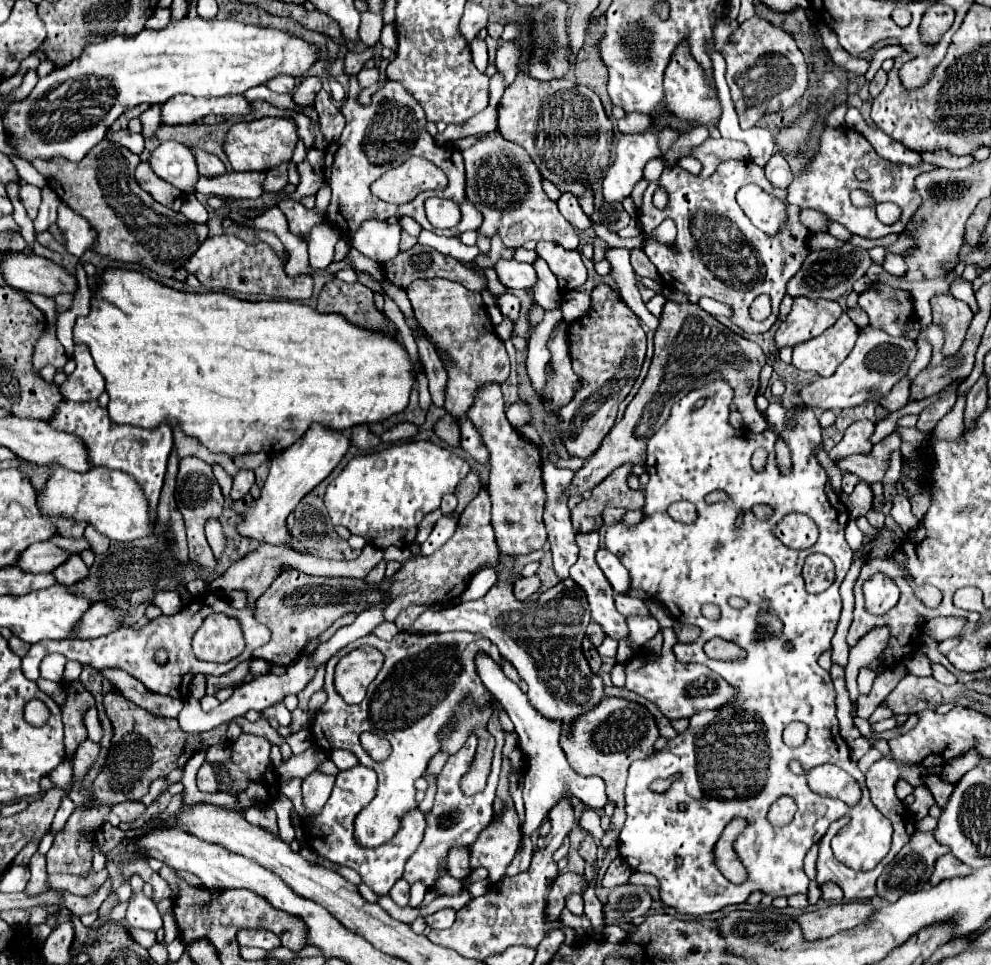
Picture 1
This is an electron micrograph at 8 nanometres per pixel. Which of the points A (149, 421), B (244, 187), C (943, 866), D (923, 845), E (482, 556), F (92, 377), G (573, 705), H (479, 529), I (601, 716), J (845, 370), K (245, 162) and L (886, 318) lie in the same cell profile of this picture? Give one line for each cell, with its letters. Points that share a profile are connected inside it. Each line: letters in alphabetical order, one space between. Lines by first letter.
A
B
C
D
E H
F
G
I
J
K
L

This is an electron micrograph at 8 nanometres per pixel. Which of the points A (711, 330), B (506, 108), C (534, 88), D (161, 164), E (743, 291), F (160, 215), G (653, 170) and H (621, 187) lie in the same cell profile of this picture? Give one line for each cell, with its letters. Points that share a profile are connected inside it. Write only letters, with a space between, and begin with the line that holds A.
A
B C
D
E
F
G
H

